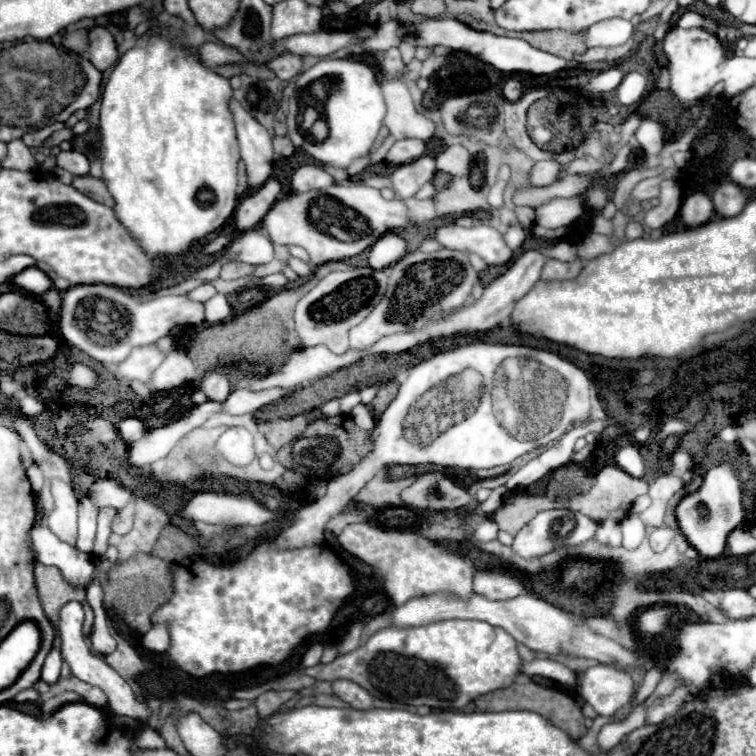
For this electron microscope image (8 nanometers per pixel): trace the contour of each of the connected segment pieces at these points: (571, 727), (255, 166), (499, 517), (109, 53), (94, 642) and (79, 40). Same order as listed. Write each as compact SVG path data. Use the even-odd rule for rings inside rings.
M519 674L509 688L499 688L495 692L489 692L485 696L479 696L475 700L475 706L479 710L489 710L489 712L501 712L501 710L531 710L531 712L537 712L543 718L547 718L553 726L557 726L565 734L569 734L571 740L579 740L587 732L587 728L585 728L585 716L581 714L581 708L575 702L573 696L569 696L567 692L555 690L555 688L539 686L539 684L535 684L525 674Z
M235 98L229 102L229 112L235 120L241 158L247 164L249 186L259 188L273 174L273 136Z
M515 494L495 512L495 522L501 530L515 536L533 516L537 516L537 512L549 510L553 506L555 504L547 496Z
M93 26L89 30L89 50L85 52L85 56L99 70L107 70L109 66L113 66L119 58L113 34L103 26Z
M105 616L105 624L97 624L97 618L95 618L95 626L93 626L93 632L91 632L91 648L105 656L105 654L111 654L115 650L115 640L113 636L109 634L109 626L107 626L107 616Z
M71 28L63 36L63 46L71 52L85 52L87 50L87 28Z

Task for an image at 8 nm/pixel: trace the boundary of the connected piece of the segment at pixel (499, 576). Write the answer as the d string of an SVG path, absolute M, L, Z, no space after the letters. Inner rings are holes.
M489 570L475 572L473 590L489 600L509 600L527 592L517 578L503 572L489 572Z

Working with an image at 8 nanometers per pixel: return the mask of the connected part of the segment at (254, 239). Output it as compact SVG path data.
M257 228L239 234L225 250L225 254L235 256L235 262L245 264L267 264L273 260L271 240Z

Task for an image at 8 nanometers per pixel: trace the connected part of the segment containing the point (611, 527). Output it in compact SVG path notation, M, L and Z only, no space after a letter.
M603 522L599 524L599 530L595 534L595 540L599 544L607 544L607 546L621 546L621 530L619 530L619 524L617 522Z

